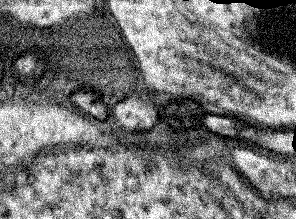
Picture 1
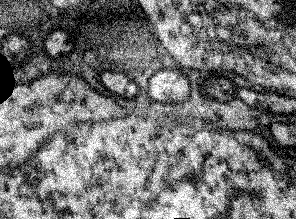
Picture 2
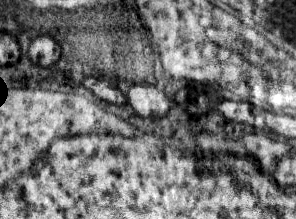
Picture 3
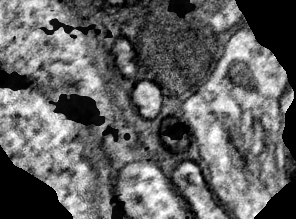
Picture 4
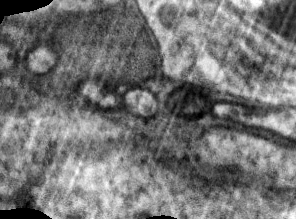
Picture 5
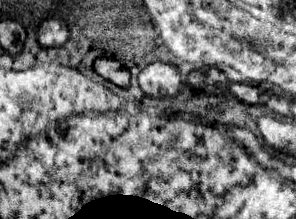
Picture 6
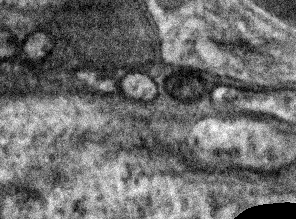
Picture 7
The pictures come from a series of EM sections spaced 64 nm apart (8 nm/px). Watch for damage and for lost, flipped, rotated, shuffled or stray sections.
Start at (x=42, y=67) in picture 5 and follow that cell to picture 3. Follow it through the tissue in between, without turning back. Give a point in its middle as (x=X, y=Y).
(x=44, y=51)

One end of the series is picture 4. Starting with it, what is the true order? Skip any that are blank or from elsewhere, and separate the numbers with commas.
4, 7, 5, 3, 1, 6, 2

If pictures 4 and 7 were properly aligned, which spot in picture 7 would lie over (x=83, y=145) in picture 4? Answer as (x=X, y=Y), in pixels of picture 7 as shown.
(x=139, y=166)

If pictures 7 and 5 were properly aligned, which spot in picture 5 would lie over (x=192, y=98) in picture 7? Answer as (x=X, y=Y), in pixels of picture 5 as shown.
(x=193, y=115)

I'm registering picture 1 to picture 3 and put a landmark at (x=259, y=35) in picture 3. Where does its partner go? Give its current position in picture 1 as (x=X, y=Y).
(x=240, y=49)

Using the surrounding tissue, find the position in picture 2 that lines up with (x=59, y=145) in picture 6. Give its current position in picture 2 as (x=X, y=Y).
(x=68, y=160)

